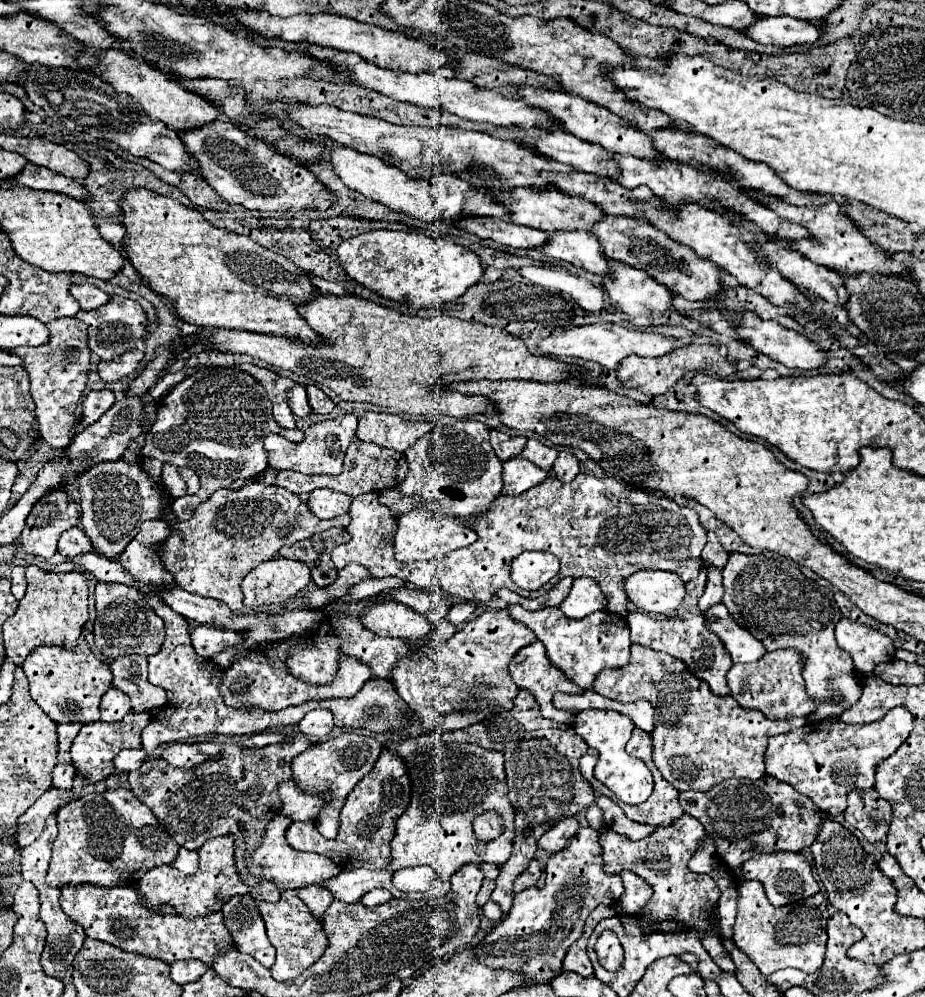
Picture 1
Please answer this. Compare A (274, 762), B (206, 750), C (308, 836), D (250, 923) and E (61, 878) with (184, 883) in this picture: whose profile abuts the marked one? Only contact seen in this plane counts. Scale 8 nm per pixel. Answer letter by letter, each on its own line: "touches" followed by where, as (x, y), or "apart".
A: touches (218, 836)
B: apart
C: apart
D: touches (231, 896)
E: touches (150, 869)

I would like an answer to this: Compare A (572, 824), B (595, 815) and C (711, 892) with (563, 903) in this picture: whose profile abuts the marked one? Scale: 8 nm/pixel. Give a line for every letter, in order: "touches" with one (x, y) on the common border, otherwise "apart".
A: touches (567, 842)
B: touches (594, 828)
C: touches (603, 857)

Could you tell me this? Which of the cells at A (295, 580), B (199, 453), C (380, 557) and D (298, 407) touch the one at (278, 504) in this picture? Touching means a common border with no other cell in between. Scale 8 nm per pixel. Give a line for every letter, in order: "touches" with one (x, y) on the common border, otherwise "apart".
A: touches (246, 574)
B: touches (212, 493)
C: touches (350, 519)
D: apart

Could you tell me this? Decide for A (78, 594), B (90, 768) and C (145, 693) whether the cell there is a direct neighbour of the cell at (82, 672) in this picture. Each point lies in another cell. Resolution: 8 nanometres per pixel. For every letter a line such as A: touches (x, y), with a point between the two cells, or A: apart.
A: touches (41, 646)
B: touches (90, 722)
C: touches (111, 672)

